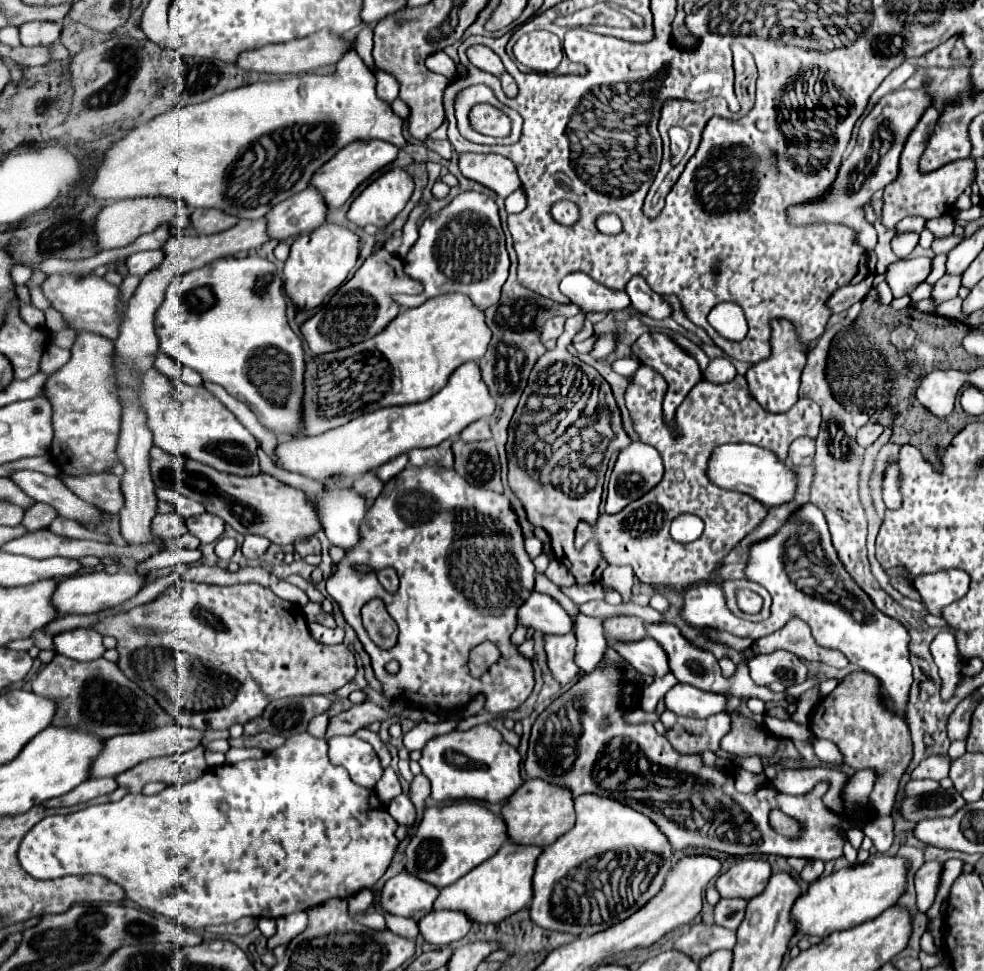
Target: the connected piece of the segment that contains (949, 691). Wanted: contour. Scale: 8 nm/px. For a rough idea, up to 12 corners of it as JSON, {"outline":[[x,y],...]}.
{"outline":[[939,633],[930,651],[942,678],[942,700],[960,680],[955,636]]}

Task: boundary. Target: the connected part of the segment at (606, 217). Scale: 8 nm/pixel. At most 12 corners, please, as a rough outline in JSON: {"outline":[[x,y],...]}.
{"outline":[[603,214],[596,220],[598,230],[615,235],[622,222],[614,214]]}

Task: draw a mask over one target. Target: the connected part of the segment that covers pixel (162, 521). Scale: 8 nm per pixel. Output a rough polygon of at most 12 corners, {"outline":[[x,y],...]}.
{"outline":[[156,514],[152,536],[156,540],[178,538],[188,532],[176,514]]}

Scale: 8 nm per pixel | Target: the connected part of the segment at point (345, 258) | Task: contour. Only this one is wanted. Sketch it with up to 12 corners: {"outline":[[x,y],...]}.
{"outline":[[322,224],[292,242],[286,294],[320,306],[354,268],[360,238]]}

